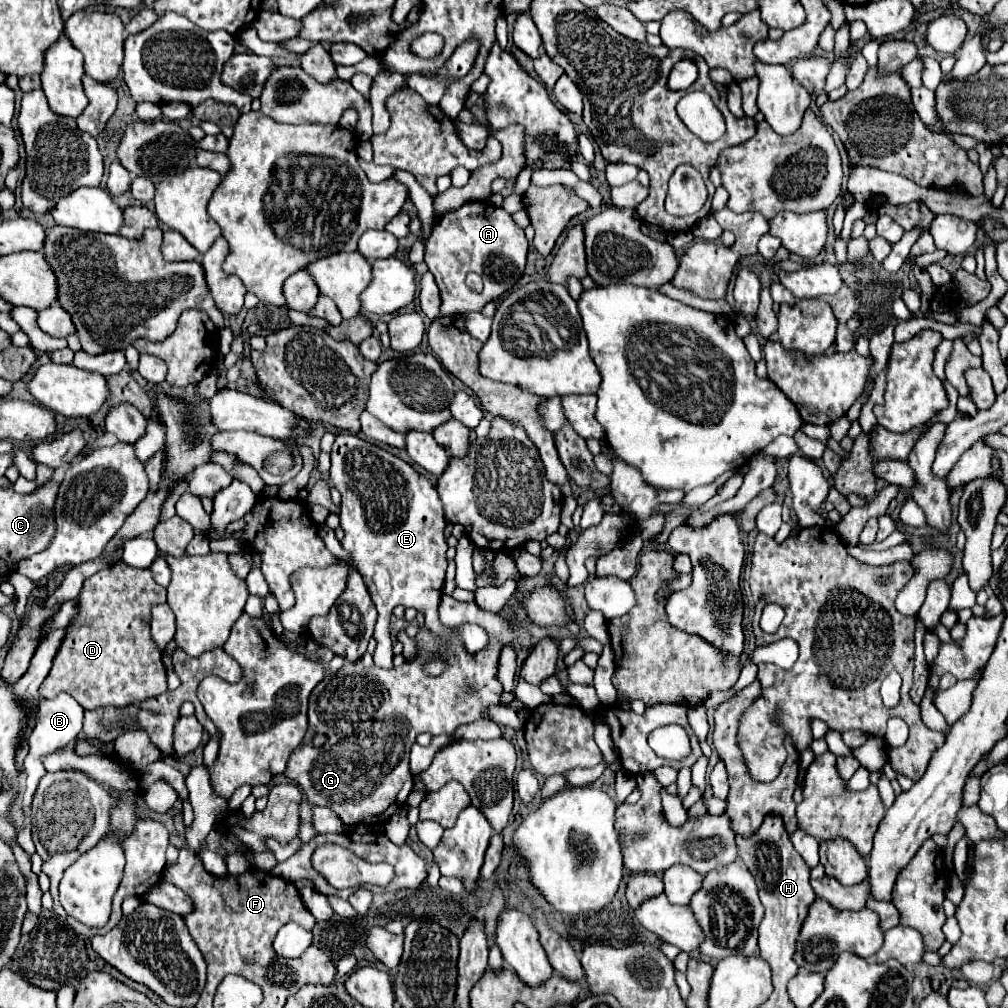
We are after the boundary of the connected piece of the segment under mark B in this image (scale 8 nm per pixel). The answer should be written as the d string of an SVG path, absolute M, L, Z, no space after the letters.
M60 693L54 699L40 699L40 707L38 707L38 715L36 715L36 727L34 727L30 739L28 739L30 753L28 753L26 761L24 761L27 775L26 790L20 797L20 807L22 807L26 818L29 818L31 814L32 799L34 791L38 787L38 781L46 773L46 769L42 767L42 763L38 759L42 755L46 755L46 753L58 751L58 749L66 747L70 741L74 741L78 737L78 733L82 731L82 717L84 717L84 709L68 693Z

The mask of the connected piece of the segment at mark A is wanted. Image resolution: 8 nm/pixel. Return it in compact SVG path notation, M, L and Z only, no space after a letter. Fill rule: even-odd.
M468 201L456 211L438 219L432 237L426 243L426 265L436 277L442 295L442 315L458 315L466 311L482 311L482 307L508 291L522 275L526 265L528 241L524 229L518 227L512 217L502 209L482 201ZM476 271L484 279L480 293L470 291L464 285L466 273Z

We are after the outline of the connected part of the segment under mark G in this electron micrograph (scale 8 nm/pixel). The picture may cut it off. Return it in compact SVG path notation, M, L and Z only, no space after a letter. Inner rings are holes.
M442 595L440 607L438 607L440 619L448 627L456 627L460 623L476 623L486 627L490 635L490 645L484 651L468 653L460 643L452 643L452 647L438 647L438 641L430 635L426 627L422 627L416 635L422 647L422 655L416 661L408 661L402 667L394 669L380 669L370 667L366 669L360 663L344 663L334 675L326 675L312 691L310 695L310 707L308 707L308 733L298 749L290 755L288 767L284 771L286 779L300 785L300 789L306 793L308 801L316 801L312 805L318 807L330 807L338 813L338 817L346 825L378 825L384 821L384 811L396 803L398 793L406 789L406 795L414 789L414 775L410 773L408 757L410 747L416 741L420 733L430 735L454 735L458 725L472 723L482 717L486 705L500 703L502 685L496 679L496 665L502 645L512 645L512 627L500 617L482 611L476 603L460 603L452 599L450 595ZM440 657L446 663L446 669L442 675L432 677L424 671L424 665L428 659ZM316 735L326 735L326 743L322 747L316 747L312 739Z

